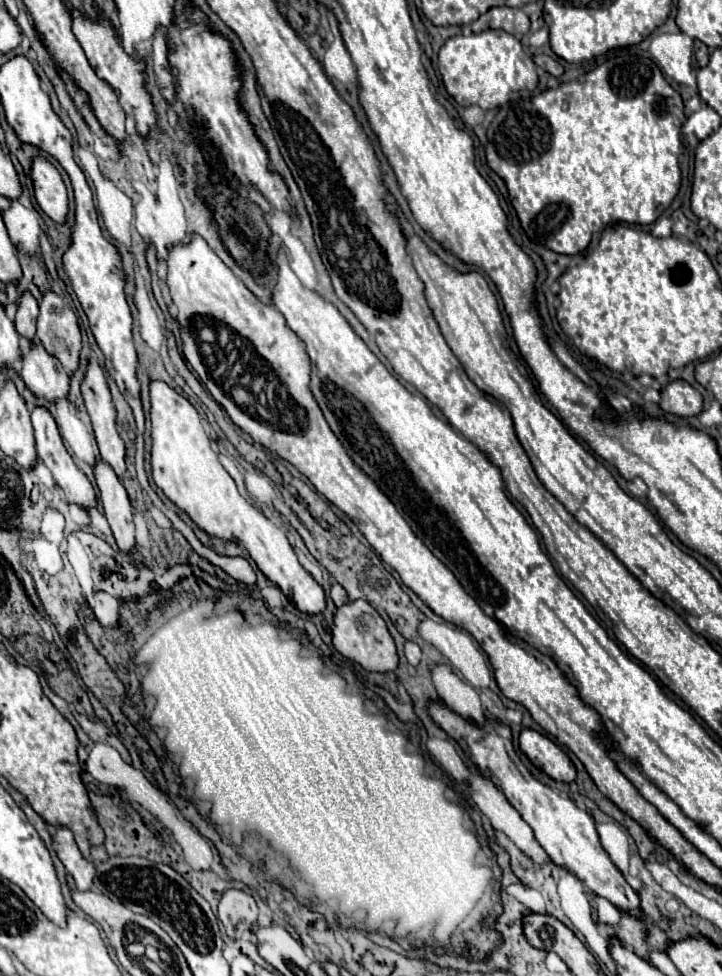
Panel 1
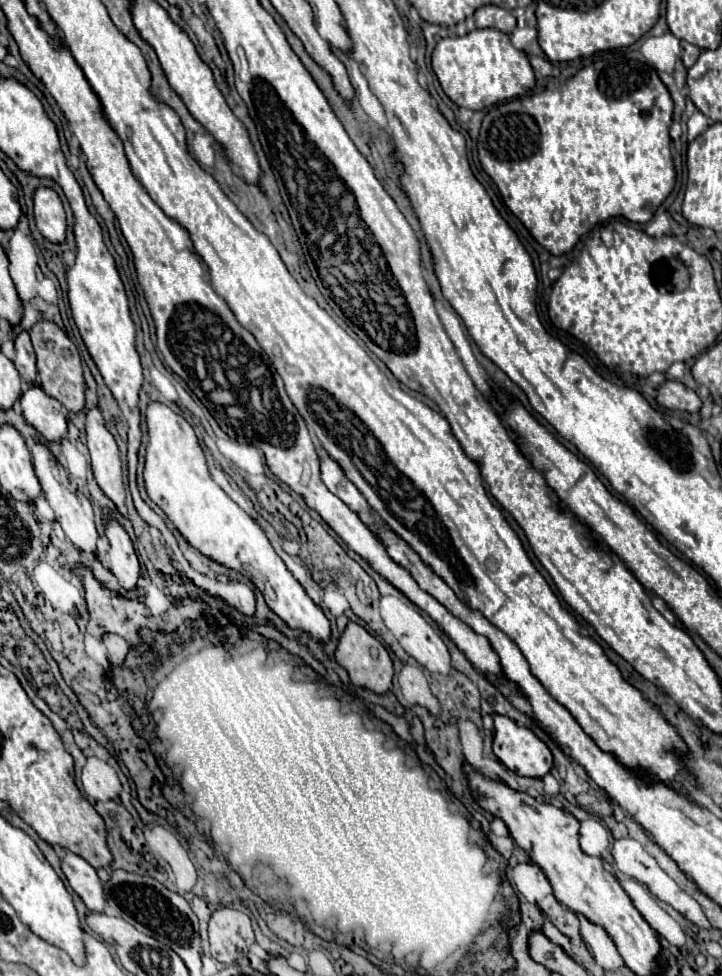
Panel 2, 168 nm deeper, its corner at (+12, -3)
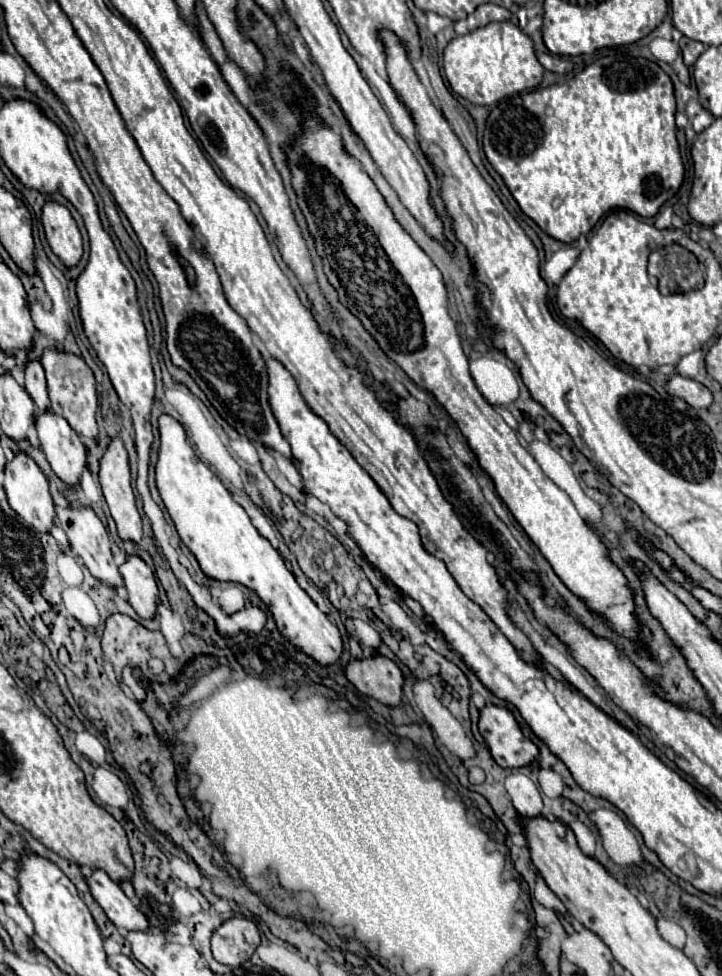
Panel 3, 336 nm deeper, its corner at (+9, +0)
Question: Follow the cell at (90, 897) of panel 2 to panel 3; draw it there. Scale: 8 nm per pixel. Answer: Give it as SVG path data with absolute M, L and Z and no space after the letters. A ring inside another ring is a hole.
M93 870L93 876L87 878L93 898L101 904L107 918L121 930L149 930L145 914L123 894L119 884L115 884L103 870Z

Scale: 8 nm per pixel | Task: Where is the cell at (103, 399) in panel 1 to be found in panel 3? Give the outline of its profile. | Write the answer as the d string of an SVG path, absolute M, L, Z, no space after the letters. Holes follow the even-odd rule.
M113 438L113 442L109 444L105 456L101 458L101 470L99 470L99 480L103 486L103 494L105 500L109 504L111 516L117 524L117 532L121 540L133 540L133 542L141 542L143 538L143 526L141 526L141 516L135 504L135 494L131 488L131 470L129 470L129 458L127 458L127 450L121 442L121 438Z

